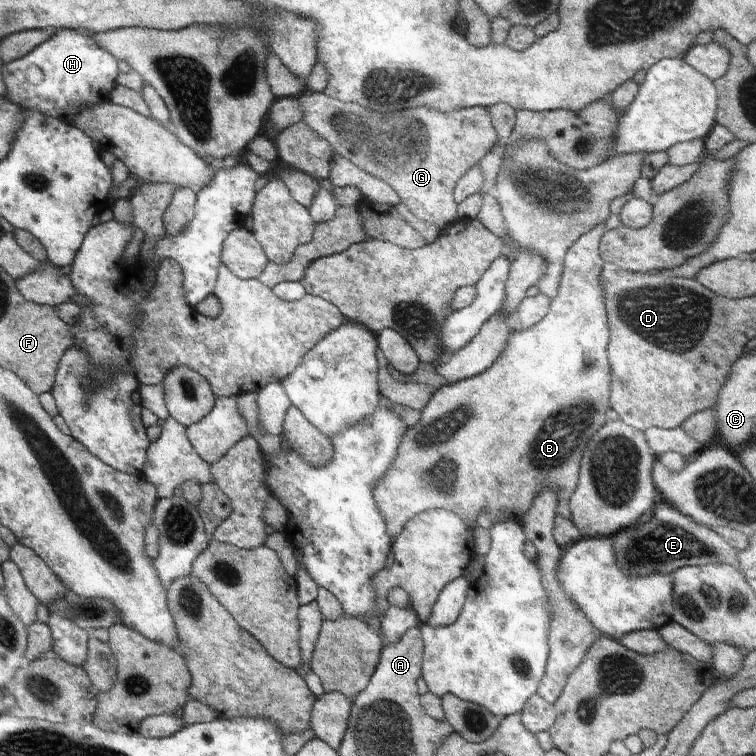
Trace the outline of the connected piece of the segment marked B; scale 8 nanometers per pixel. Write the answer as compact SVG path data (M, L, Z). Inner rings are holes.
M596 225L590 232L580 236L568 249L563 262L557 295L551 300L549 313L530 328L519 329L517 327L516 330L513 330L504 352L488 370L472 378L435 389L428 404L420 412L420 422L412 426L412 428L407 428L406 432L401 436L396 456L390 462L384 476L372 489L377 507L384 517L388 536L391 536L393 539L396 538L402 532L404 525L413 516L432 509L444 509L445 511L455 512L467 523L474 526L476 526L477 516L484 511L493 516L494 522L496 519L520 522L520 518L530 508L533 496L540 489L545 489L546 487L550 487L555 490L555 493L558 493L557 515L571 520L569 498L577 487L582 453L587 447L590 437L596 430L600 430L607 423L606 410L610 407L611 368L608 366L608 358L606 358L606 346L608 346L609 341L609 324L603 301L604 289L600 284L604 263L599 256L599 237L602 228L602 226Z

